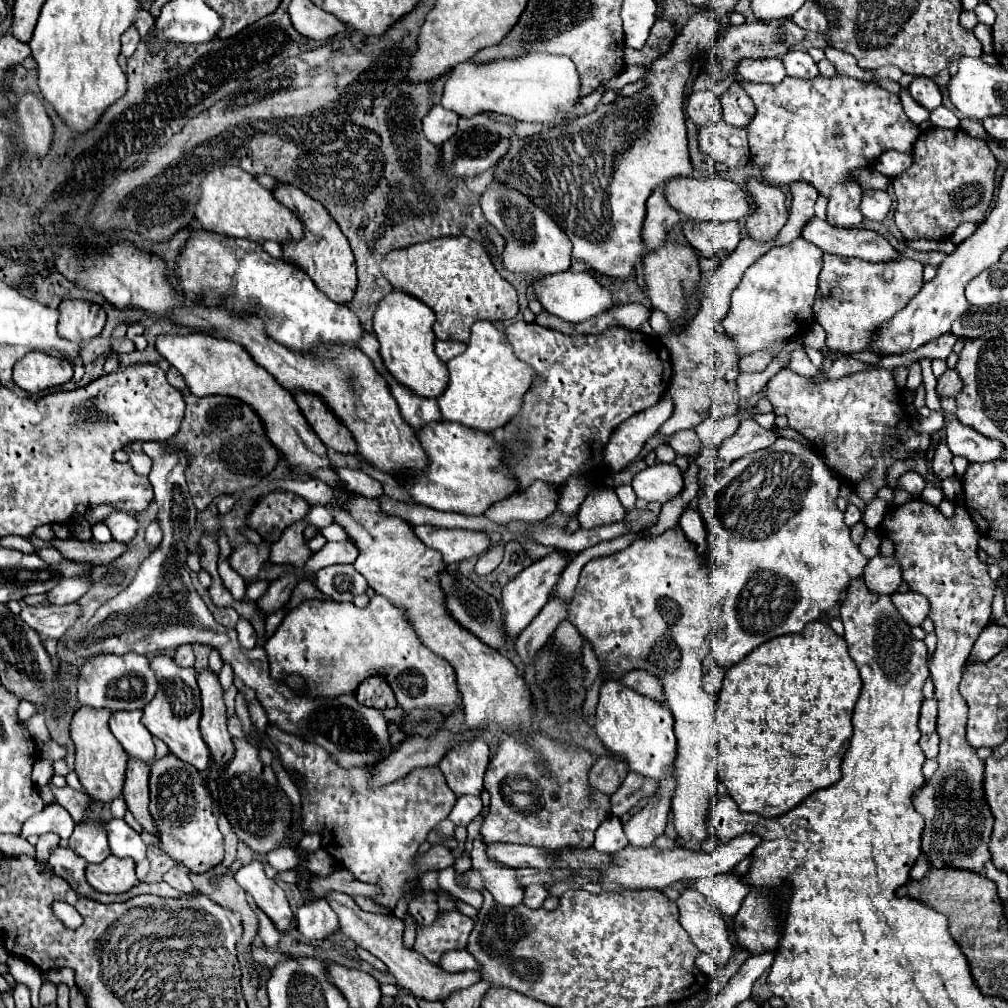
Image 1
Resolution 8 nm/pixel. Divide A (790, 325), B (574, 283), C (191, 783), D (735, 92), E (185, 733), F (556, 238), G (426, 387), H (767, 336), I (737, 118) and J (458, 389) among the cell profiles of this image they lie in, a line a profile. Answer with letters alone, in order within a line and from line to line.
A H
B
C
D I
E
F
G
J

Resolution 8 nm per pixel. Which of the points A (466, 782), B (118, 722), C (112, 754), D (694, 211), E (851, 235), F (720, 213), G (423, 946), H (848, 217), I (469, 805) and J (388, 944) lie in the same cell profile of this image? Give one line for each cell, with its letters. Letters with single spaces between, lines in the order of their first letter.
A
B
C
D F
E
G
H
I
J

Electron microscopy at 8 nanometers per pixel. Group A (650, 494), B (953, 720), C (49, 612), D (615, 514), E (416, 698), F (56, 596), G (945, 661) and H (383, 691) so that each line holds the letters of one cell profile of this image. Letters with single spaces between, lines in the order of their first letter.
A
B G
C
D
E
F
H

